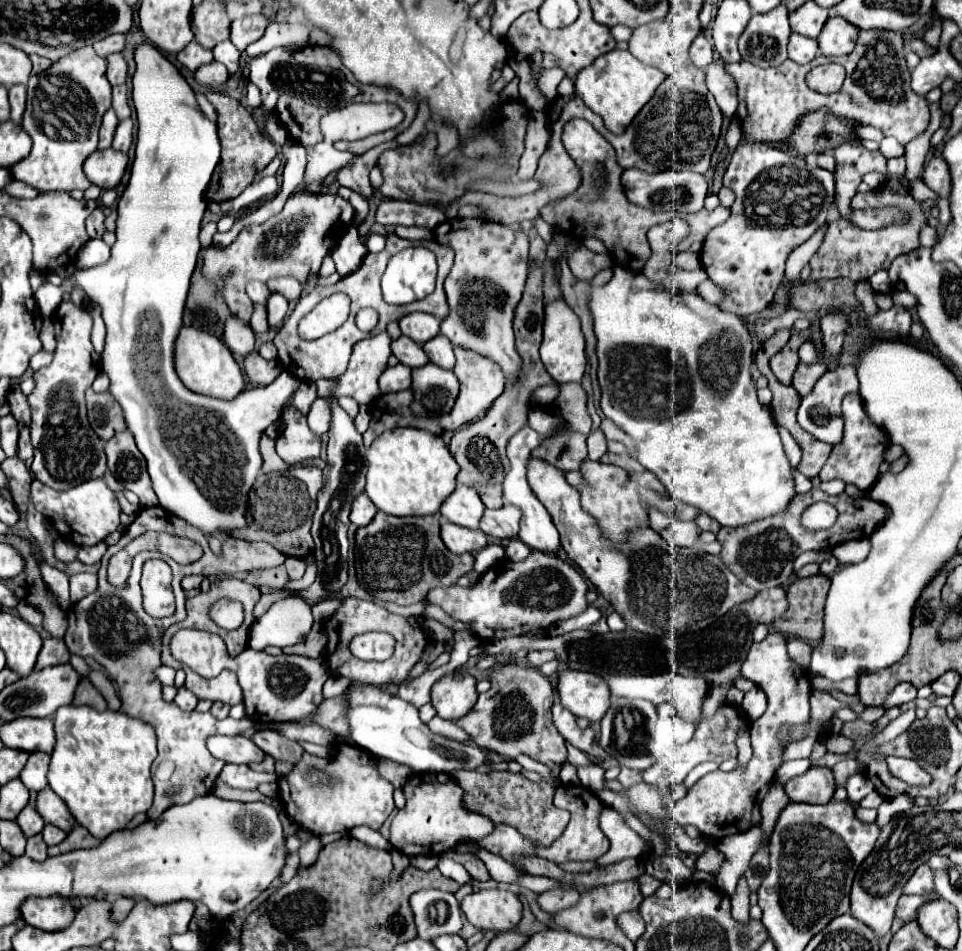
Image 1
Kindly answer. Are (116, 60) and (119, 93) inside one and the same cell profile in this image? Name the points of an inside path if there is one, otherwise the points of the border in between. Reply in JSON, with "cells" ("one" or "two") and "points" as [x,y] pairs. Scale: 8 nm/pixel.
{"cells":"two","points":[[112,86],[119,86],[129,83]]}

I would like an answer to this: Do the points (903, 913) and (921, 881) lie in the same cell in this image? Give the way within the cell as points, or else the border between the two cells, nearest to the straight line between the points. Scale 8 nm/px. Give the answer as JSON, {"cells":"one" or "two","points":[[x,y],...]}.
{"cells":"two","points":[[904,894],[913,894],[928,897]]}

